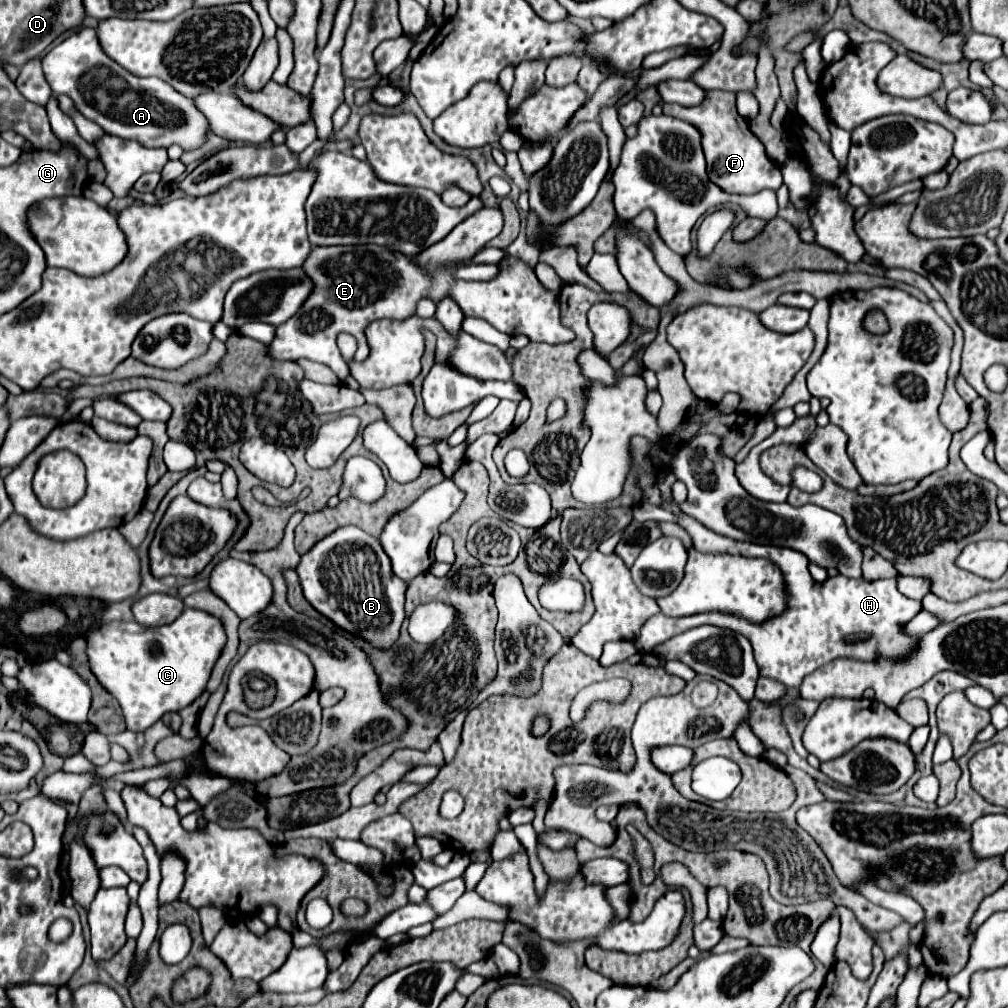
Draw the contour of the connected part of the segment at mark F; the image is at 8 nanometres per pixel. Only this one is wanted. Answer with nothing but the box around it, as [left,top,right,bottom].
[663,89,783,195]

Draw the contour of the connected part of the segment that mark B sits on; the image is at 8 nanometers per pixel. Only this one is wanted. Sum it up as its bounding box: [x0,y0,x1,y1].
[295,525,407,651]

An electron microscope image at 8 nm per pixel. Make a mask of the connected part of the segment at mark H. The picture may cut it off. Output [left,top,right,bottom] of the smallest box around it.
[635,501,921,705]

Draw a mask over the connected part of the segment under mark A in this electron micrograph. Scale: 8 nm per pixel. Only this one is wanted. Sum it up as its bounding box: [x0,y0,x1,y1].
[43,27,207,149]

